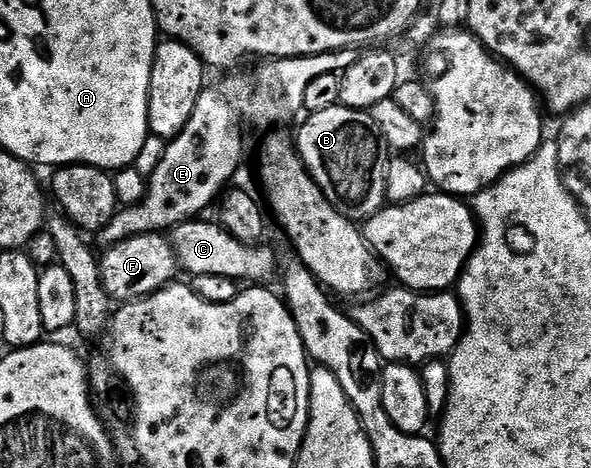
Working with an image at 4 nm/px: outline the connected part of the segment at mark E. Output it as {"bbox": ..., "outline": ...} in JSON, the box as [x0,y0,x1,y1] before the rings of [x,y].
{"bbox":[98,88,238,248],"outline":[[[207,88],[203,89],[201,96],[196,100],[196,108],[188,124],[175,138],[167,141],[160,164],[149,175],[145,197],[135,206],[119,209],[113,219],[98,232],[98,238],[104,244],[103,247],[109,248],[132,235],[164,232],[179,226],[182,222],[197,219],[201,215],[198,213],[208,209],[213,204],[214,197],[216,202],[219,195],[227,189],[226,181],[238,170],[235,167],[237,159],[232,154],[232,143],[238,136],[238,132],[236,128],[230,128],[234,124],[234,114],[230,113],[231,105],[228,104],[226,97],[225,93],[217,95],[209,92]]]}

